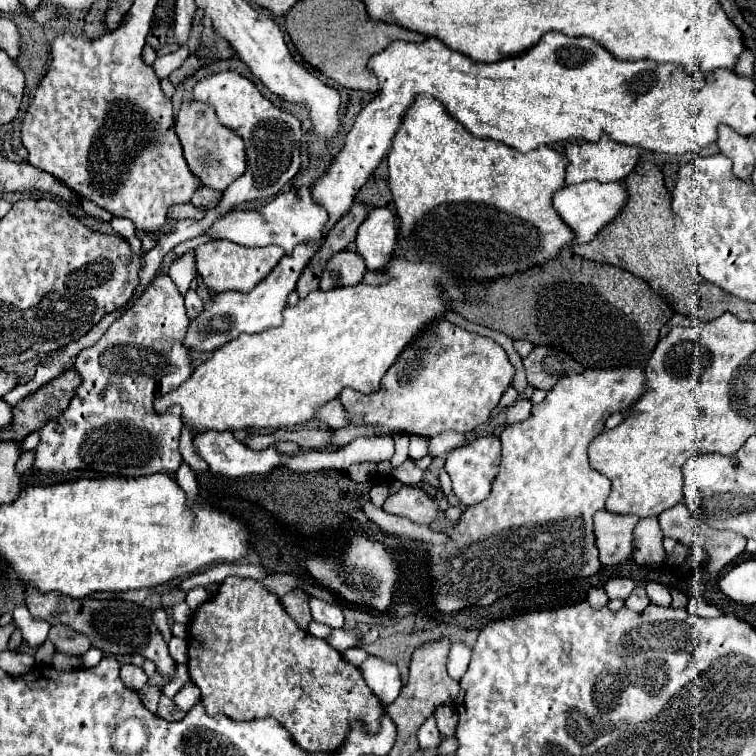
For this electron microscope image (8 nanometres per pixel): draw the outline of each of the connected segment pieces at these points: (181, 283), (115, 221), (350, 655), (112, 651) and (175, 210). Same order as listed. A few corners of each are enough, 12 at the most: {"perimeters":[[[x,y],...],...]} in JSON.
{"perimeters":[[[195,251],[177,257],[169,277],[185,295],[197,277]],[[113,217],[115,233],[133,245],[135,253],[141,251],[141,241],[129,219]],[[359,647],[343,651],[343,659],[353,667],[359,667],[367,657]],[[25,591],[33,619],[69,625],[107,655],[175,661],[151,613],[131,601]],[[191,203],[173,205],[169,219],[203,219],[205,211]]]}

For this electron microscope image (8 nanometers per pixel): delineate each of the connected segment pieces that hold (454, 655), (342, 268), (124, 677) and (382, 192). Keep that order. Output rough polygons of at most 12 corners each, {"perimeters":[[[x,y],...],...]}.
{"perimeters":[[[463,641],[451,645],[447,671],[453,679],[465,673],[471,647]],[[351,251],[329,259],[321,291],[355,287],[365,261]],[[133,663],[121,665],[121,681],[139,691],[147,673]],[[381,177],[369,181],[355,195],[355,203],[371,209],[389,207],[391,193]]]}

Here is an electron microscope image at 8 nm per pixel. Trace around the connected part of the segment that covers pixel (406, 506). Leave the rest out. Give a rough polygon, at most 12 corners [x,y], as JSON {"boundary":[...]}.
{"boundary":[[403,485],[383,509],[419,525],[439,515],[437,501],[421,487]]}

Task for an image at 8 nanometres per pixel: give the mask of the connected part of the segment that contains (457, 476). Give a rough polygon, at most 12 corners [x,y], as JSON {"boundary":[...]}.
{"boundary":[[477,437],[449,451],[445,471],[465,507],[489,495],[501,443]]}

